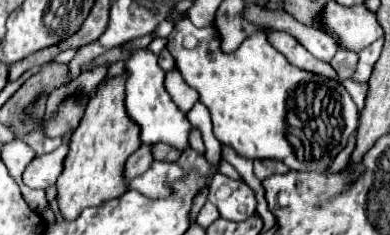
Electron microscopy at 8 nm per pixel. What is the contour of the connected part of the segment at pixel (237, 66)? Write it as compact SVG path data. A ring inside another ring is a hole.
M183 18L175 24L175 30L167 38L167 50L175 58L175 66L183 74L185 82L199 92L199 102L209 108L215 138L245 158L275 158L285 162L289 170L323 172L345 148L349 134L359 124L357 106L341 82L295 68L267 42L265 32L251 34L235 52L225 54L221 50L219 34L213 26L197 28L189 18ZM189 36L197 40L193 48L185 46L185 38Z

